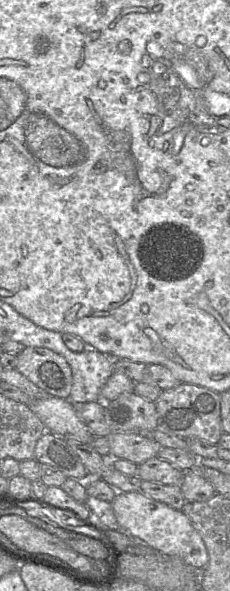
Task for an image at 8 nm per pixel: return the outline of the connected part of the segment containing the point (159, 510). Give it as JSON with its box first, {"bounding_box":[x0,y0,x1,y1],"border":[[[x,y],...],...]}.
{"bounding_box":[111,491,209,570],"border":[[[142,491],[118,492],[111,504],[121,531],[139,537],[161,553],[179,557],[200,570],[207,565],[209,555],[205,543],[182,510],[156,501]]]}

